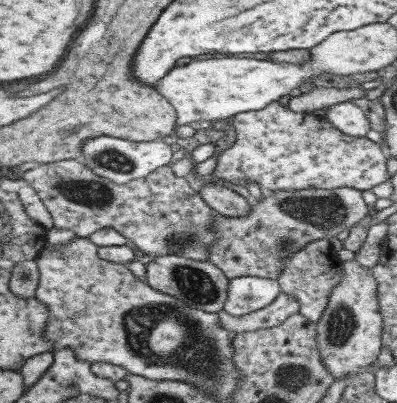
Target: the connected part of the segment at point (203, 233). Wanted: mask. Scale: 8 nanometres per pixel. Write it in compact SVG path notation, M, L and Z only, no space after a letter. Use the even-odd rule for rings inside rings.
M73 158L40 164L23 172L22 177L39 195L52 216L53 227L57 229L70 229L82 238L89 238L100 229L115 228L146 254L156 257L180 255L187 259L210 261L210 245L218 240L214 227L214 217L218 213L205 203L200 192L195 191L189 181L175 175L171 166L160 167L147 177L134 179L125 185L97 175L82 160Z

